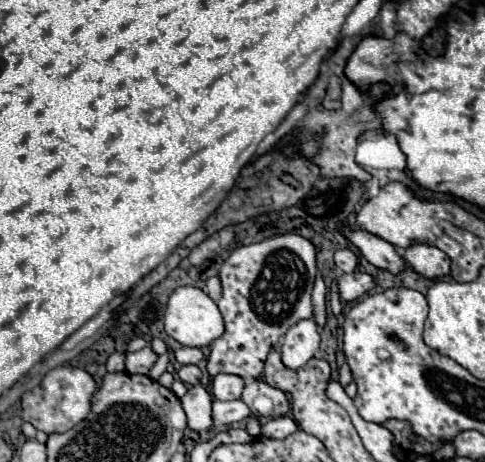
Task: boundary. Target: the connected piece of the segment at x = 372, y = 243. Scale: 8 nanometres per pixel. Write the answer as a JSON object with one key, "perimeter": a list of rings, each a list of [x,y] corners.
{"perimeter":[[[341,225],[341,231],[361,251],[361,255],[371,265],[375,265],[377,269],[385,269],[385,271],[397,275],[397,273],[401,273],[407,267],[407,261],[385,239],[375,237],[375,235],[367,233],[367,231],[361,231],[361,229],[349,231],[347,225]]]}

